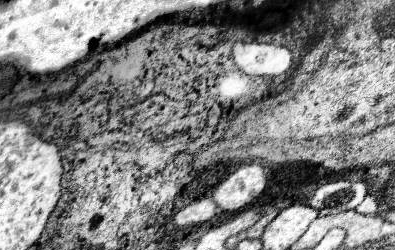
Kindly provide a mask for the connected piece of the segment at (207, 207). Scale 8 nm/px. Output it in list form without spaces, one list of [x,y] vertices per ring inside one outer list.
[[[210,198],[194,200],[186,208],[178,210],[174,214],[174,224],[176,226],[194,226],[194,224],[204,224],[216,214],[216,204]]]

